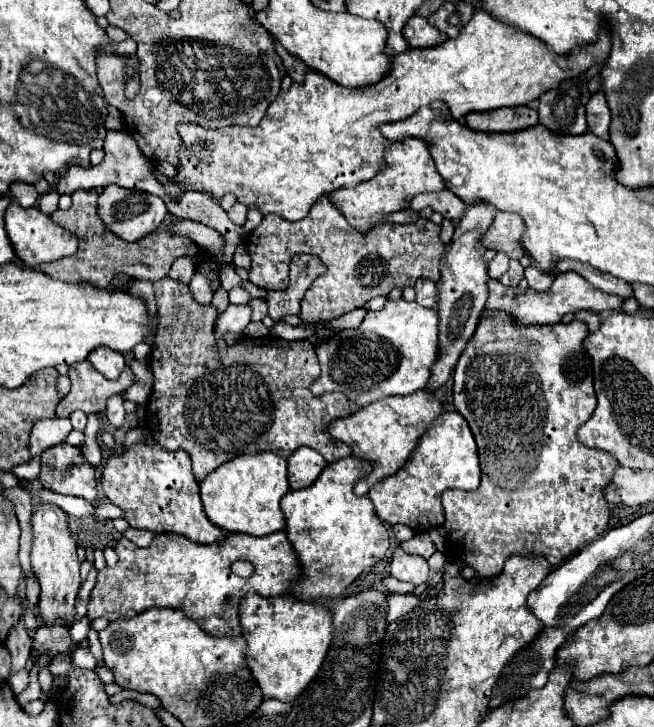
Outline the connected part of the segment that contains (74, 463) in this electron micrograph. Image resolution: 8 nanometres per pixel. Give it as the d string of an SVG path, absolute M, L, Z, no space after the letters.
M68 442L56 444L42 452L40 456L40 484L52 492L78 496L88 502L98 498L94 466L82 454L80 446L70 446Z

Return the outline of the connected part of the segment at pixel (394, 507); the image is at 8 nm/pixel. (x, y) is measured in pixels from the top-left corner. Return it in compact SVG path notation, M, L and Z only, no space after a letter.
M444 412L420 438L412 458L406 462L396 476L388 476L372 486L368 496L374 502L376 514L390 526L406 524L414 532L442 526L442 504L440 494L448 488L476 490L480 484L480 464L474 436L466 420L458 412Z

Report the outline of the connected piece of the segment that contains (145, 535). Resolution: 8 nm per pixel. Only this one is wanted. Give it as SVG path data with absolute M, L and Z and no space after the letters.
M128 528L128 530L124 532L124 536L126 536L130 542L134 542L136 546L140 546L140 548L150 546L152 540L156 538L154 532L150 532L150 530L136 530L136 528Z

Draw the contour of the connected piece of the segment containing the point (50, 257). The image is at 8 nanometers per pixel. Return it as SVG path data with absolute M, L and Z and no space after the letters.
M12 200L8 210L6 210L4 220L6 220L6 232L8 232L8 238L14 246L14 252L28 268L36 268L42 262L54 262L62 256L70 256L78 246L78 240L72 232L54 224L46 214L42 214L34 206L32 208L22 208L16 200Z

